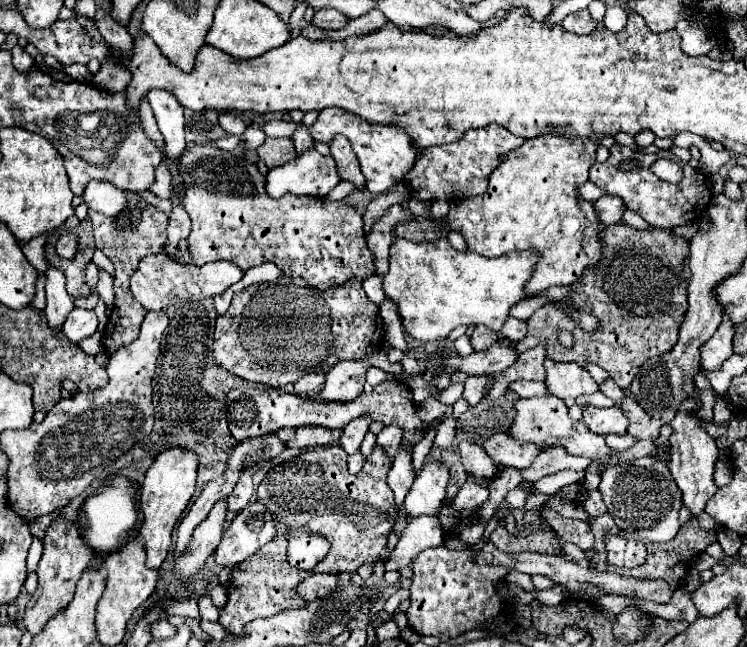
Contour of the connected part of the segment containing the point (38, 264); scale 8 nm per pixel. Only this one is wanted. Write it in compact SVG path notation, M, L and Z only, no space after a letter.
M38 236L26 244L22 244L22 252L24 256L28 258L28 262L40 272L40 274L46 274L48 266L46 266L46 260L44 260L44 240L46 236Z

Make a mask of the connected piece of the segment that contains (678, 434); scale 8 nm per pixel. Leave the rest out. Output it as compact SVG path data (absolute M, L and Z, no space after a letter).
M686 398L678 406L676 416L670 422L672 436L670 436L670 462L668 462L672 478L682 490L682 502L690 508L692 516L698 516L700 512L704 512L704 504L718 490L714 484L714 466L718 458L718 448L714 438L704 430L702 420L692 416L696 410L700 410L700 400L696 398Z

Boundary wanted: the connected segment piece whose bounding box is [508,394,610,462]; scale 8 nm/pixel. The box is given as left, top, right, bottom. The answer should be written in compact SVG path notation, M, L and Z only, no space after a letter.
M546 394L546 396L536 396L536 398L518 398L514 402L514 408L516 408L516 416L508 430L508 436L516 438L516 440L532 442L542 452L546 452L554 446L562 446L562 448L566 448L568 454L598 458L600 462L606 462L606 458L610 456L610 448L604 444L604 438L590 432L590 428L582 420L572 420L568 416L568 406L558 396Z

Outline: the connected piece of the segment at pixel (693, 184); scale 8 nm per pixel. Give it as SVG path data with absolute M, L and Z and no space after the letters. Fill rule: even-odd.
M614 144L610 148L610 156L604 164L592 164L590 168L590 182L594 182L596 186L600 186L606 194L612 194L612 196L620 196L626 204L628 210L640 214L650 226L656 226L656 228L676 228L676 226L682 226L686 224L688 220L694 220L698 218L706 206L710 204L710 198L712 198L712 192L706 184L706 178L704 174L698 170L698 168L692 168L688 164L684 164L684 178L680 184L670 184L670 182L664 182L660 180L652 170L650 166L656 162L656 154L644 154L644 152L634 152L626 146L620 146L620 144ZM628 160L634 160L636 162L636 168L634 170L622 170L622 162L628 162Z

